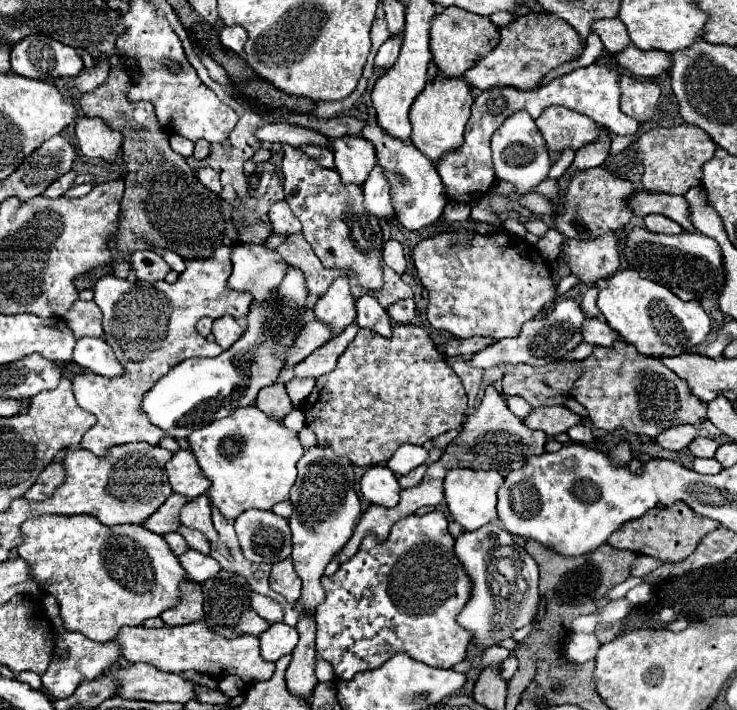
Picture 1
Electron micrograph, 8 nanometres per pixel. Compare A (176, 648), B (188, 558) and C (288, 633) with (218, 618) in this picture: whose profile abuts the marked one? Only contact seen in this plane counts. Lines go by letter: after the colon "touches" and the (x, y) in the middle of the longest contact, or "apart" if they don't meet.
A: touches (226, 637)
B: touches (211, 578)
C: touches (264, 630)

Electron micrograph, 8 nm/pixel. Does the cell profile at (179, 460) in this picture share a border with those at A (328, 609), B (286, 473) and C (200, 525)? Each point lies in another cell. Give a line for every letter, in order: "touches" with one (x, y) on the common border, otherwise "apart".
A: apart
B: touches (201, 469)
C: touches (198, 496)

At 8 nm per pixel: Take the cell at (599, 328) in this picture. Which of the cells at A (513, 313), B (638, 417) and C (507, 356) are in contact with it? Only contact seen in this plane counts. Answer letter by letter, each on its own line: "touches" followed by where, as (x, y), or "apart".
A: apart
B: touches (607, 346)
C: touches (581, 330)

